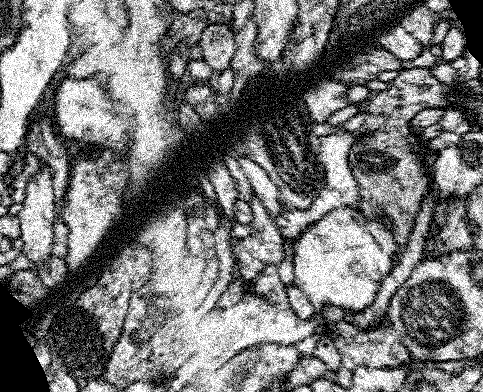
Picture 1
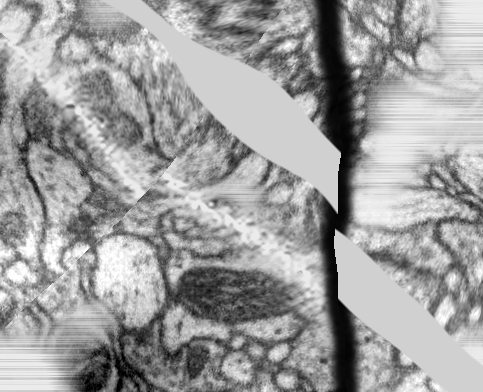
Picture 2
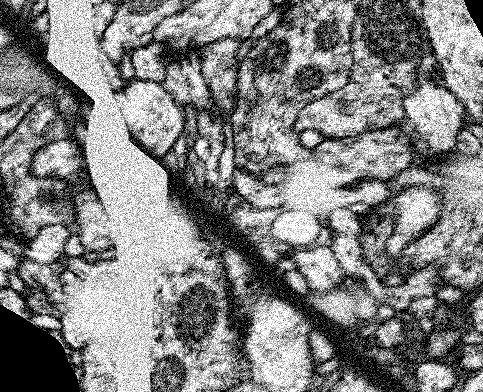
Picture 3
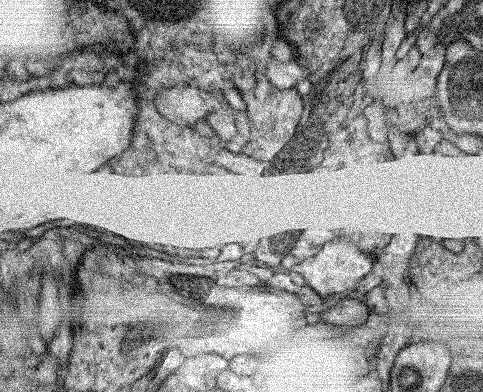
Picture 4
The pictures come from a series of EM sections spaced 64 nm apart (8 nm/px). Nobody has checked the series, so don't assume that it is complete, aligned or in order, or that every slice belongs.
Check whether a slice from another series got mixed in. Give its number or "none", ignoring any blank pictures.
none

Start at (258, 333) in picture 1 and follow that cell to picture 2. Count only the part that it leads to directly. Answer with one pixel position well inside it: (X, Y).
(62, 182)

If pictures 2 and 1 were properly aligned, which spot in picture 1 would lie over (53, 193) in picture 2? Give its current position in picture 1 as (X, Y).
(230, 339)

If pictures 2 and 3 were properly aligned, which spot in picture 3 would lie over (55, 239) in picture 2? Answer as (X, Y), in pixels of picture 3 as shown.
(148, 39)

